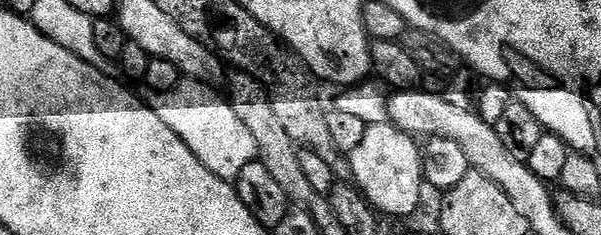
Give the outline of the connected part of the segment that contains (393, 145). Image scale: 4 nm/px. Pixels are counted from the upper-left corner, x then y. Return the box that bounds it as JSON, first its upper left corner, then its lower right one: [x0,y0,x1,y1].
[350,122,422,217]

